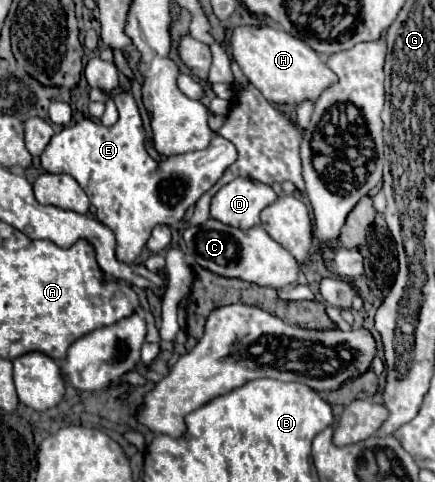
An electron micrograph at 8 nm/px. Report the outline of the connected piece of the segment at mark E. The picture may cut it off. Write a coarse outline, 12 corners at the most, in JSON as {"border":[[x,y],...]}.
{"border":[[132,94],[106,128],[52,136],[46,172],[70,174],[132,264],[156,224],[182,220],[236,148],[158,160]]}

